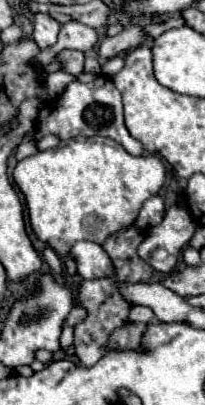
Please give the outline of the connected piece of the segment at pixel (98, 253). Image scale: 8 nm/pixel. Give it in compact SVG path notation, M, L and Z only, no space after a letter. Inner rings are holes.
M78 241L70 255L76 259L78 263L78 273L84 279L102 279L102 277L110 277L116 281L116 269L112 265L112 259L108 257L108 253L104 251L104 247L100 243L94 241Z

